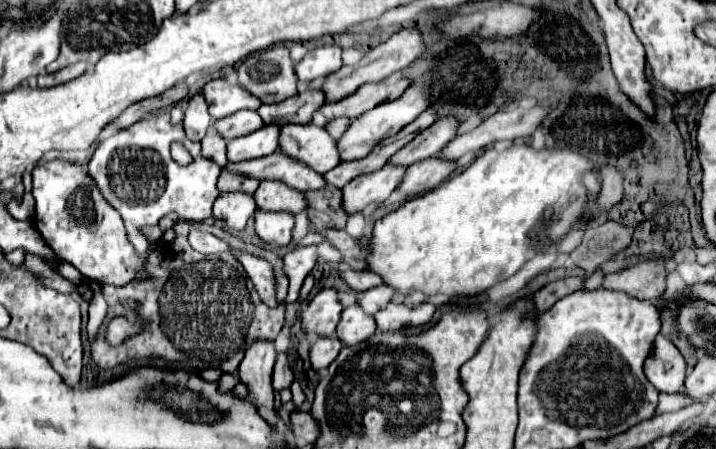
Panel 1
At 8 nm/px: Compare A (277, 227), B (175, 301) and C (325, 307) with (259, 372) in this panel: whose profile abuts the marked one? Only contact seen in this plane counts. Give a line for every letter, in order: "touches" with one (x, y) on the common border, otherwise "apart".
A: apart
B: touches (253, 341)
C: apart

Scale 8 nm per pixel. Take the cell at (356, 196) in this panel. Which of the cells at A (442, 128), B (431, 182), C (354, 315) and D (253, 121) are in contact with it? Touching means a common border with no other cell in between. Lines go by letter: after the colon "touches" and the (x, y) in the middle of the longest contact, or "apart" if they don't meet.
A: touches (397, 164)
B: touches (401, 179)
C: apart
D: apart

